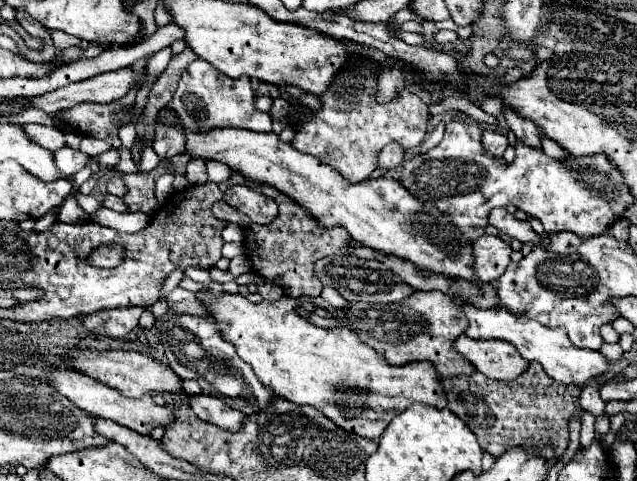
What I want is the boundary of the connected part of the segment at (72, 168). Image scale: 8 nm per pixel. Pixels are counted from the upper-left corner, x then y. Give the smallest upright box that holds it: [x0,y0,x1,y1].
[55,146,95,176]

